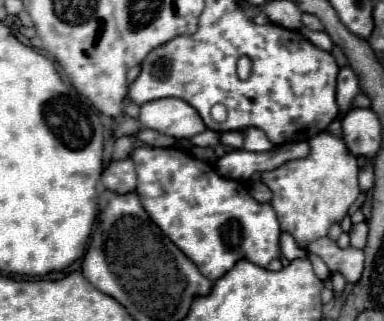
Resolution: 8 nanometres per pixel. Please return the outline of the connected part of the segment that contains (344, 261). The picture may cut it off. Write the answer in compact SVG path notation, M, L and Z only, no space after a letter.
M329 236L313 240L308 250L321 256L331 272L339 272L351 284L359 282L363 272L363 250L357 250L353 246L339 248L337 242Z

